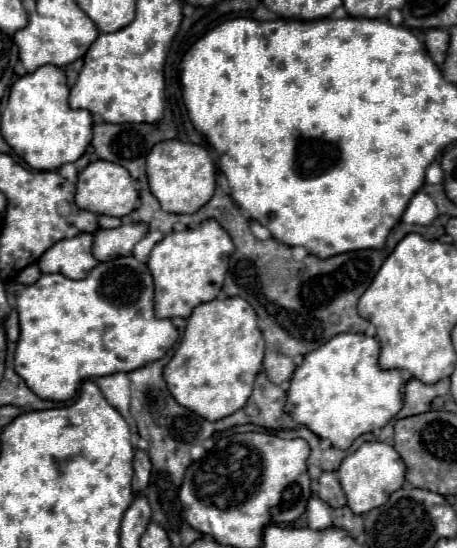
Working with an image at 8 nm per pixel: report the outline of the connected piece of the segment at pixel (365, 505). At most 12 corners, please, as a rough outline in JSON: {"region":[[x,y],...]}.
{"region":[[366,442],[336,476],[354,514],[386,504],[406,466],[386,442]]}

